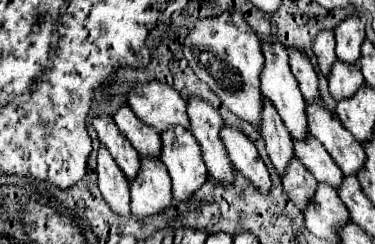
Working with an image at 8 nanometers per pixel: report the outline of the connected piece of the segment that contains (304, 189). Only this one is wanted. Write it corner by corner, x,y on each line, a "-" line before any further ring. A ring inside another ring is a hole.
292,158
292,164
288,164
288,172
284,172
284,176
280,176
284,192
288,194
288,198
300,208
304,210
306,204
314,198
316,192
316,178
300,164
300,160

